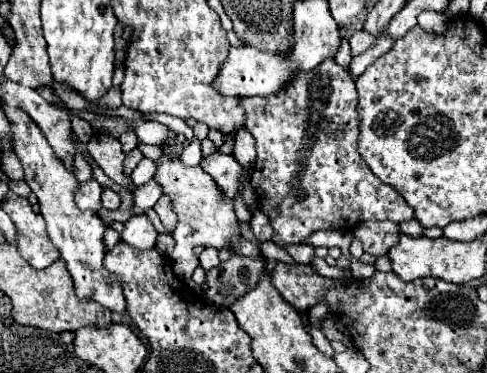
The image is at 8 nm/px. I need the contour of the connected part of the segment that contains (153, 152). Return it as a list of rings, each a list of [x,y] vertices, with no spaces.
[[[138,142],[137,148],[145,157],[154,162],[157,162],[163,156],[162,147],[158,147],[156,145],[146,145]]]

